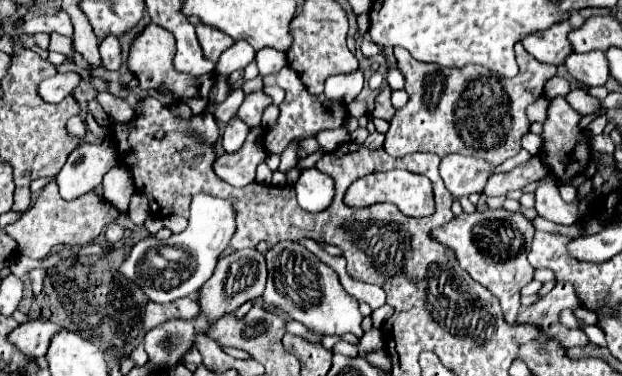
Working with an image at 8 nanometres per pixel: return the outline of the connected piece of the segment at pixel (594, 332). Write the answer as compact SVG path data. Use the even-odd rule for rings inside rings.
M589 325L585 327L584 332L592 343L606 346L605 334L597 325Z

